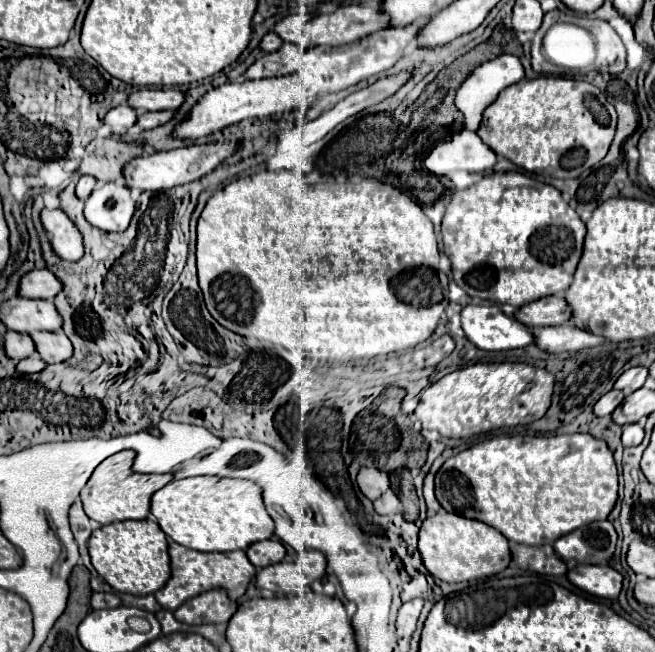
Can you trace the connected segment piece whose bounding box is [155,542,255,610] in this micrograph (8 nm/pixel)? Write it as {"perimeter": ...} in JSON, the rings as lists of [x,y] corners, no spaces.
{"perimeter":[[[169,542],[169,556],[171,556],[171,578],[155,594],[157,602],[167,610],[179,608],[179,604],[183,604],[187,598],[193,598],[201,590],[205,592],[205,590],[219,588],[219,586],[227,588],[227,594],[231,600],[239,600],[247,592],[247,586],[255,576],[255,566],[249,562],[249,558],[243,550],[213,554],[213,552],[189,550],[189,548],[183,548],[181,544]]]}

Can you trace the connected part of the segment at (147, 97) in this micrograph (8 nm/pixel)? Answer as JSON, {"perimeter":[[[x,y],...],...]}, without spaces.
{"perimeter":[[[151,88],[133,92],[127,100],[127,104],[137,112],[177,110],[183,102],[185,102],[185,94],[181,90],[151,90]]]}

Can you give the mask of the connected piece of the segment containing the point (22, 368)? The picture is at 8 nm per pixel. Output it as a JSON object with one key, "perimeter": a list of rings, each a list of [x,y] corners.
{"perimeter":[[[29,356],[17,364],[17,370],[21,374],[35,374],[35,372],[41,372],[43,368],[45,368],[45,362],[39,356]]]}

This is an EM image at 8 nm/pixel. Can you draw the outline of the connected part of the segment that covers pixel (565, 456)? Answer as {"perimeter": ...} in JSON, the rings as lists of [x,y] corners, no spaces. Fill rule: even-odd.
{"perimeter":[[[563,434],[563,436],[501,435],[486,438],[479,442],[479,444],[463,450],[461,454],[449,458],[439,468],[439,472],[435,476],[435,494],[437,494],[439,504],[447,512],[455,512],[455,514],[461,514],[465,518],[481,520],[481,522],[497,528],[511,542],[519,542],[519,544],[527,544],[527,546],[537,546],[537,544],[545,544],[545,542],[553,544],[557,538],[577,530],[581,524],[589,524],[593,520],[607,520],[609,512],[613,510],[613,506],[617,502],[617,480],[619,480],[619,474],[617,474],[617,466],[615,466],[615,460],[613,460],[613,452],[609,450],[605,440],[593,438],[591,434]]]}

